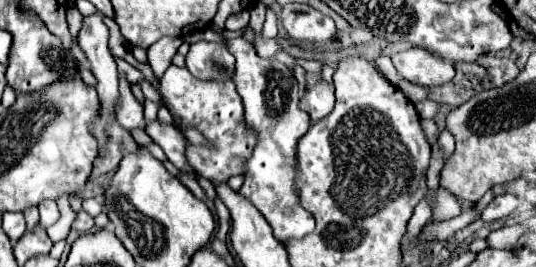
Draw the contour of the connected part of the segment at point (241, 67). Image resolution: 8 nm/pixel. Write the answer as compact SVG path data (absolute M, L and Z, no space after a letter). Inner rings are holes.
M242 37L228 39L226 45L236 57L234 85L244 101L246 127L256 135L254 151L244 161L240 195L264 215L274 237L286 245L290 239L302 239L314 231L314 215L302 209L296 189L296 149L300 137L310 129L310 117L298 107L298 83L288 67L260 59L254 45L246 43Z

